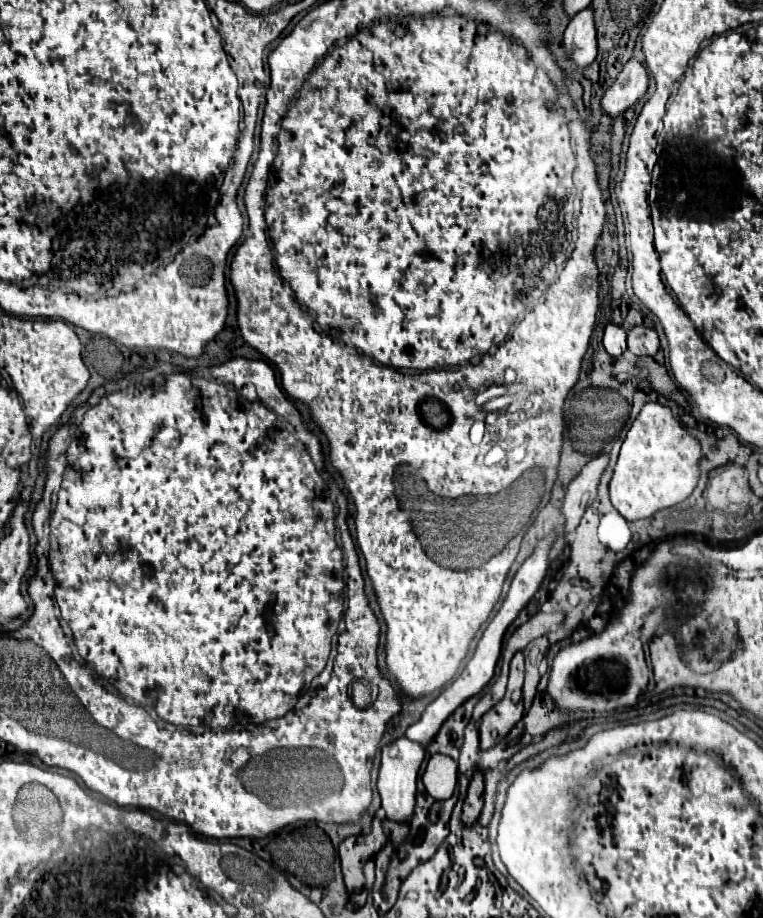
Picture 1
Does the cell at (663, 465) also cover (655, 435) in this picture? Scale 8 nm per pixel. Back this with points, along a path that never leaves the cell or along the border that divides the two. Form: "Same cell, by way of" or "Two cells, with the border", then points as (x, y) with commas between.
Same cell, by way of (657, 451)

